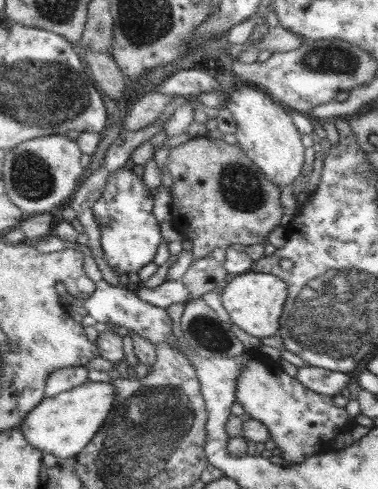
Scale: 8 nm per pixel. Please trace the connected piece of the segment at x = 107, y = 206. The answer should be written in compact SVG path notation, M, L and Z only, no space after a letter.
M119 169L107 175L107 185L93 204L92 212L95 223L99 224L99 242L103 247L103 255L117 274L137 273L143 266L153 262L157 248L163 241L160 224L152 212L153 197L142 176L133 173L131 169Z

